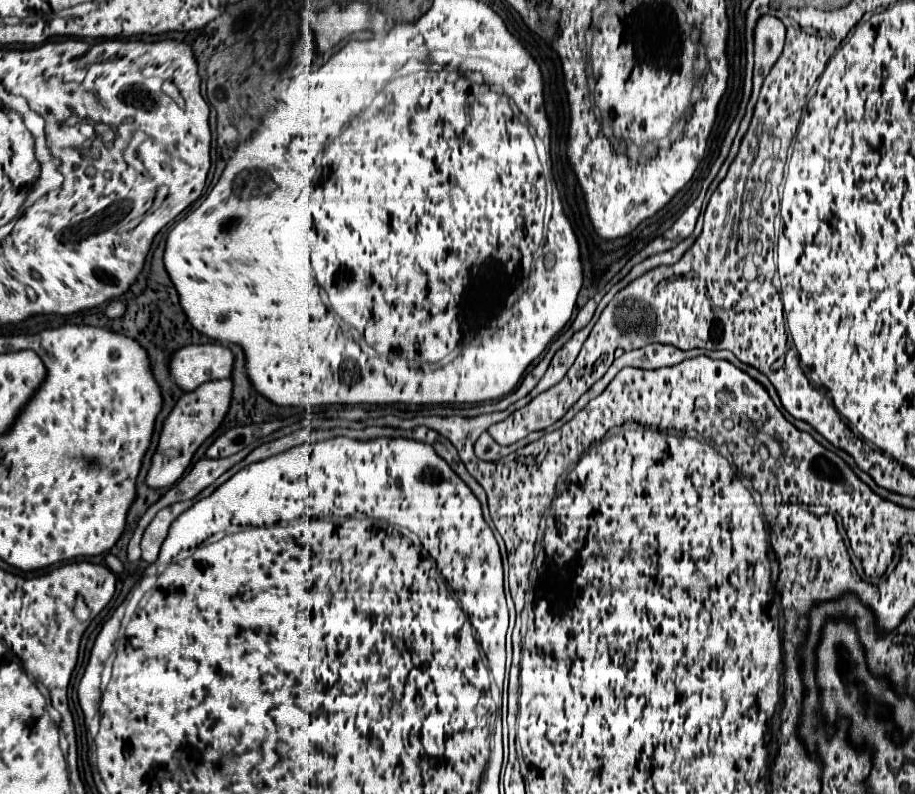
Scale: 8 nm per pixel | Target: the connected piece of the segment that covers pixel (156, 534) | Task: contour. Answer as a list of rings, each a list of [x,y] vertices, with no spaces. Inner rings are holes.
[[[196,499],[180,501],[180,503],[174,503],[172,507],[164,507],[160,513],[156,513],[156,517],[152,519],[152,523],[150,523],[148,529],[144,531],[142,543],[140,543],[142,559],[144,559],[146,563],[154,563],[154,561],[156,561],[158,551],[160,551],[160,545],[162,545],[162,541],[164,541],[166,535],[168,535],[170,519],[174,521],[182,511],[186,511],[186,509],[192,507],[194,503],[196,503]]]

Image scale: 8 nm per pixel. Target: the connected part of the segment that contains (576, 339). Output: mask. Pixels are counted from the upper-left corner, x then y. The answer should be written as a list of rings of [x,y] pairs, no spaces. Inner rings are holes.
[[[588,325],[586,329],[574,333],[574,337],[554,355],[554,359],[552,359],[552,363],[550,363],[550,367],[548,367],[548,371],[546,371],[546,375],[544,375],[542,381],[538,383],[538,387],[544,387],[544,379],[562,377],[562,371],[566,371],[566,367],[570,367],[570,363],[574,363],[576,355],[580,353],[580,347],[582,347],[582,343],[586,341],[588,331],[590,331],[590,325]]]

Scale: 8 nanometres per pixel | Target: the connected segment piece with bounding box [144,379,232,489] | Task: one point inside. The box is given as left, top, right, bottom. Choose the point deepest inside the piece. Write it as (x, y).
(196, 416)

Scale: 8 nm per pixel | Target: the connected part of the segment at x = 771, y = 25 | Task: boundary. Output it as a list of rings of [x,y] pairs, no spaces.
[[[762,15],[754,27],[754,93],[760,91],[764,77],[782,53],[784,25],[772,15]]]

